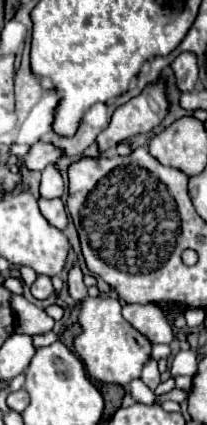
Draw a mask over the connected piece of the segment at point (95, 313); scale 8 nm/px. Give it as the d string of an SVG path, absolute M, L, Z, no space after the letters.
M79 262L73 264L69 270L69 294L73 300L81 302L81 314L79 324L83 328L83 334L75 338L75 354L85 364L85 370L89 378L97 382L107 384L121 384L127 386L131 380L141 376L143 364L151 358L151 342L137 332L123 316L121 316L121 302L115 298L115 302L95 302L87 294L87 286L83 282L83 272Z

